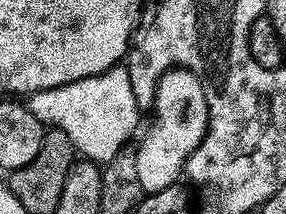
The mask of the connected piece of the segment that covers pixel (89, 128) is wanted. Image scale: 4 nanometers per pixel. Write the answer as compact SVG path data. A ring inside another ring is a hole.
M122 63L113 65L108 71L100 75L92 75L88 79L76 79L67 85L31 93L28 97L28 108L43 126L64 131L64 135L72 139L75 150L85 160L95 163L110 161L112 155L116 155L116 151L120 151L127 145L131 140L130 136L138 129L138 116L140 116L136 95L132 95L132 79L128 75L125 64Z

